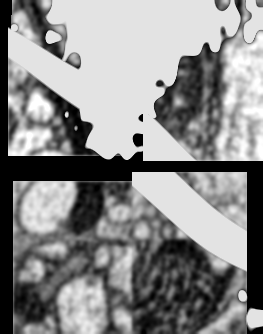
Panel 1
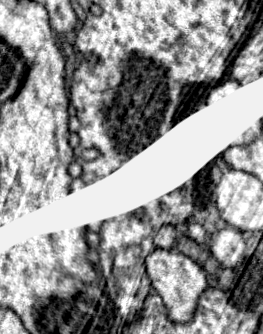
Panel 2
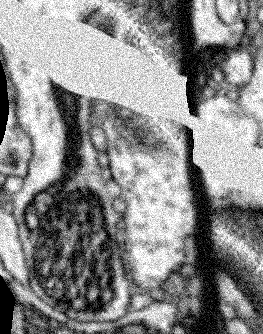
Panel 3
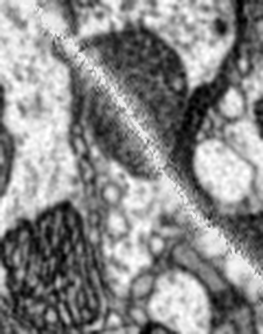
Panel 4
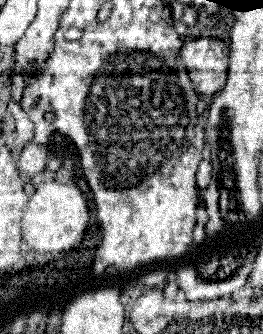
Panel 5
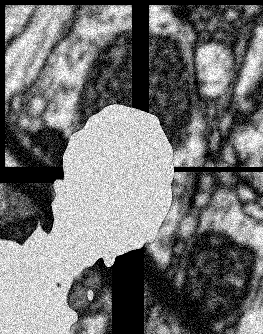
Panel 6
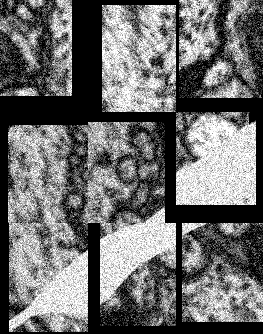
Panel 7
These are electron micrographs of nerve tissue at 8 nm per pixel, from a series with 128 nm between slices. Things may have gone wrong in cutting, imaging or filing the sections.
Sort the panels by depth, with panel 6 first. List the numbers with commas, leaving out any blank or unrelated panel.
6, 5, 3, 4, 1, 2, 7

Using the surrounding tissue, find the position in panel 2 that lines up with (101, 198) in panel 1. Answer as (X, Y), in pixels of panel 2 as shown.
(191, 199)

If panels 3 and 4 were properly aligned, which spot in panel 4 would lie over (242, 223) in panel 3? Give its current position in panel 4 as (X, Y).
(257, 223)

